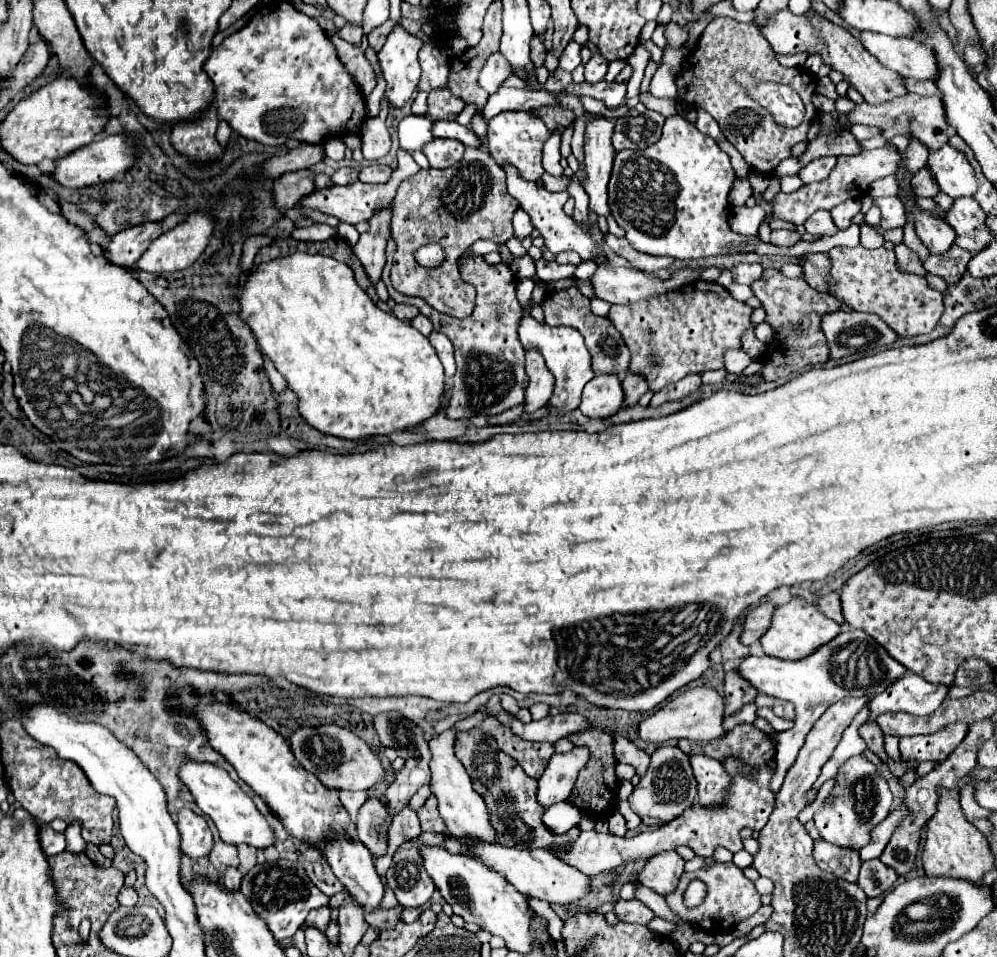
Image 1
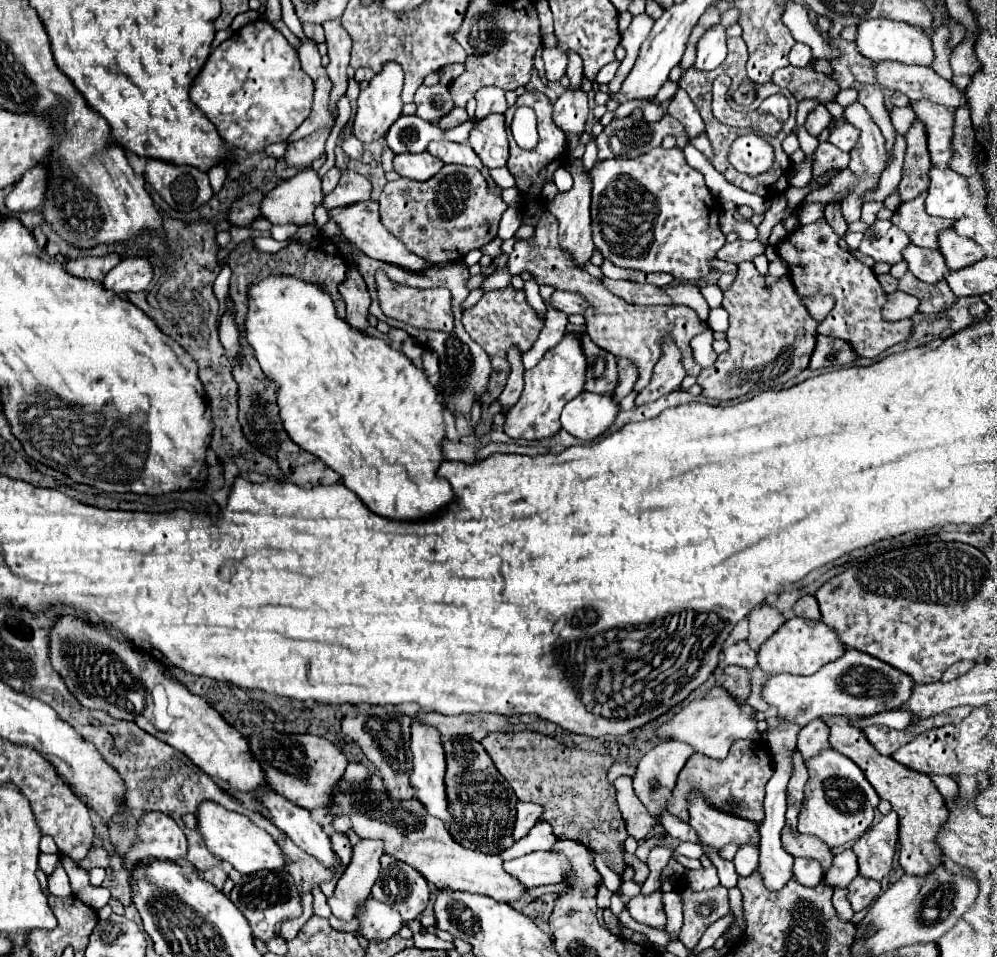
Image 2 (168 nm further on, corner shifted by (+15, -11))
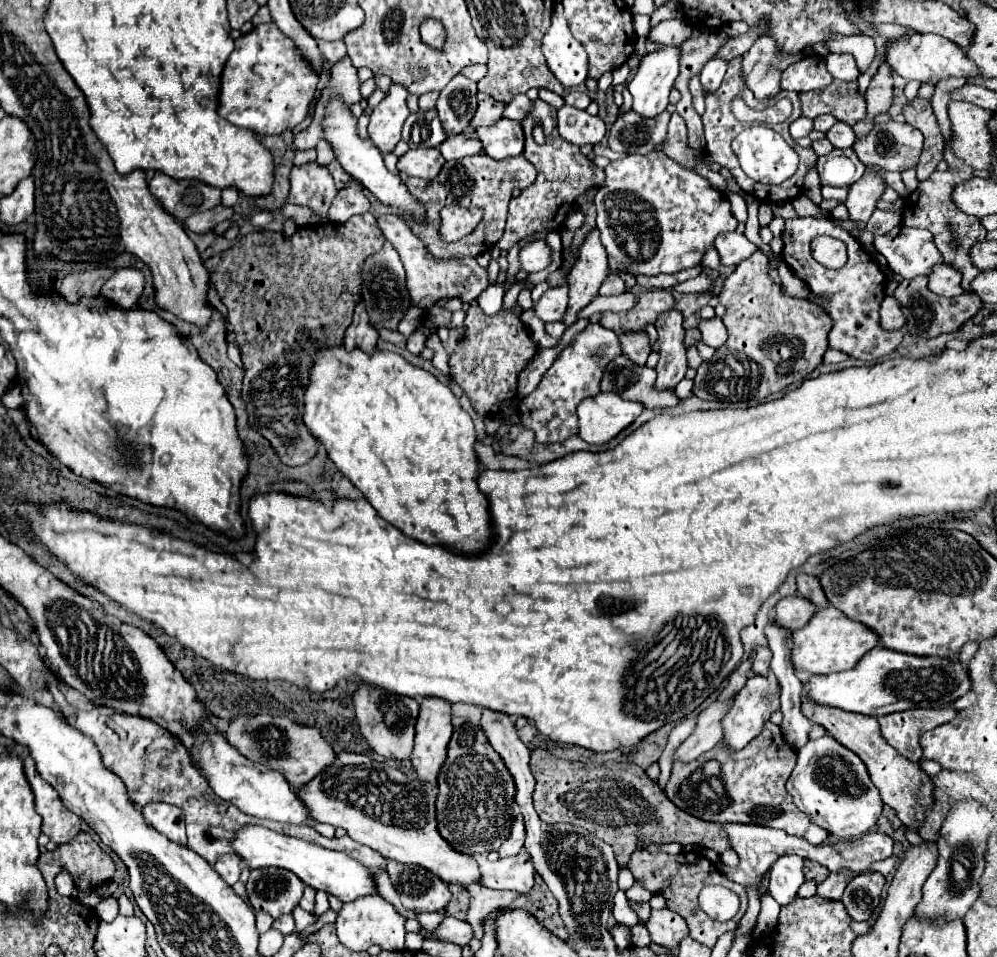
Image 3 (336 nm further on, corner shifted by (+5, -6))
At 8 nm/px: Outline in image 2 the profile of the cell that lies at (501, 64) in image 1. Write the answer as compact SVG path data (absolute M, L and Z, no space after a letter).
M483 86L481 90L477 90L475 94L477 100L477 118L485 118L489 114L505 114L507 110L507 102L505 102L505 92L497 86Z

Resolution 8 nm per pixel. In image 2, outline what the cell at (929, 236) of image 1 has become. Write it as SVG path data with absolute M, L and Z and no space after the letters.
M909 244L905 248L905 260L909 264L909 272L927 284L939 282L949 272L945 258L939 250L925 250L921 246Z

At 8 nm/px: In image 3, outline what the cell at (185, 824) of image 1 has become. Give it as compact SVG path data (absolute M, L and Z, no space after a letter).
M151 803L143 807L143 817L151 827L155 827L159 833L167 835L171 841L185 845L187 835L185 835L185 819L183 813L175 805L167 803Z

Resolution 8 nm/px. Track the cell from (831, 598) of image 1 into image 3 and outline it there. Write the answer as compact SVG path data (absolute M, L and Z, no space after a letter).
M799 573L797 575L797 591L801 597L813 601L817 607L823 607L827 605L827 599L825 599L825 593L819 585L819 579L815 575L807 575L807 573Z

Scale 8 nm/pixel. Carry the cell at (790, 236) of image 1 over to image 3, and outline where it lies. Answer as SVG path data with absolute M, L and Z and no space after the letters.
M733 231L733 233L721 233L715 239L715 249L723 265L737 265L745 257L749 257L757 247L751 241L747 241L743 233Z

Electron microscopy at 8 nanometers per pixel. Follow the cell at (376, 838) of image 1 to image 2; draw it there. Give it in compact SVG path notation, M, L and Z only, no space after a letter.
M335 832L335 834L331 836L331 844L333 844L335 854L337 854L339 860L341 860L341 870L343 870L343 868L349 864L349 860L351 860L351 844L349 844L347 834Z

